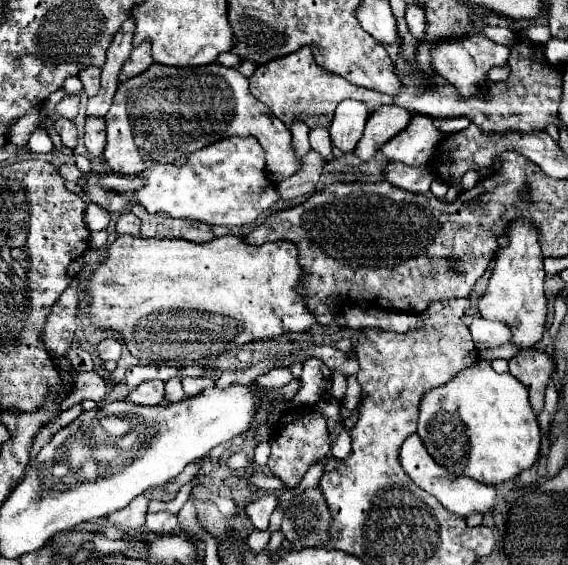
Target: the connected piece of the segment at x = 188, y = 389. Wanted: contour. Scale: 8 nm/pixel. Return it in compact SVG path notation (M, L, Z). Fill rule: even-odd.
M183 378L181 382L183 382L185 394L189 394L189 396L193 396L197 392L203 392L207 386L211 386L211 382L207 382L203 378Z

